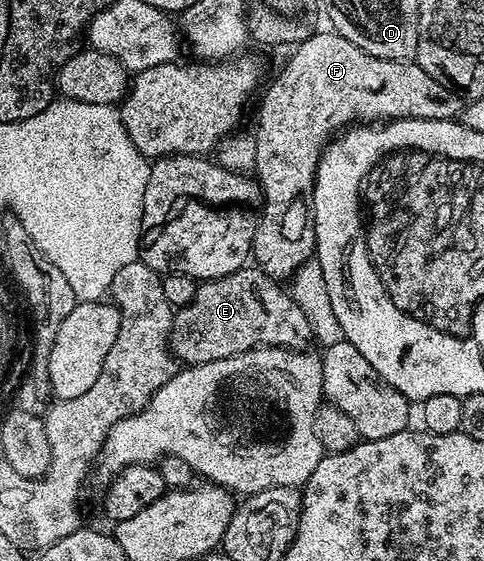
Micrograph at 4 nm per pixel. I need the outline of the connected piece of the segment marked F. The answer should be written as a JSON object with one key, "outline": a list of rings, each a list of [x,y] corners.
{"outline":[[[333,30],[318,32],[315,36],[314,33],[307,35],[291,52],[294,53],[286,68],[279,70],[278,77],[262,100],[258,110],[258,129],[252,132],[256,146],[254,168],[263,198],[257,217],[252,260],[265,276],[279,282],[289,281],[300,265],[315,255],[312,219],[314,179],[322,152],[331,140],[359,122],[453,120],[464,107],[463,97],[459,93],[444,82],[436,82],[436,78],[432,78],[432,74],[428,74],[417,62],[376,58]]]}

